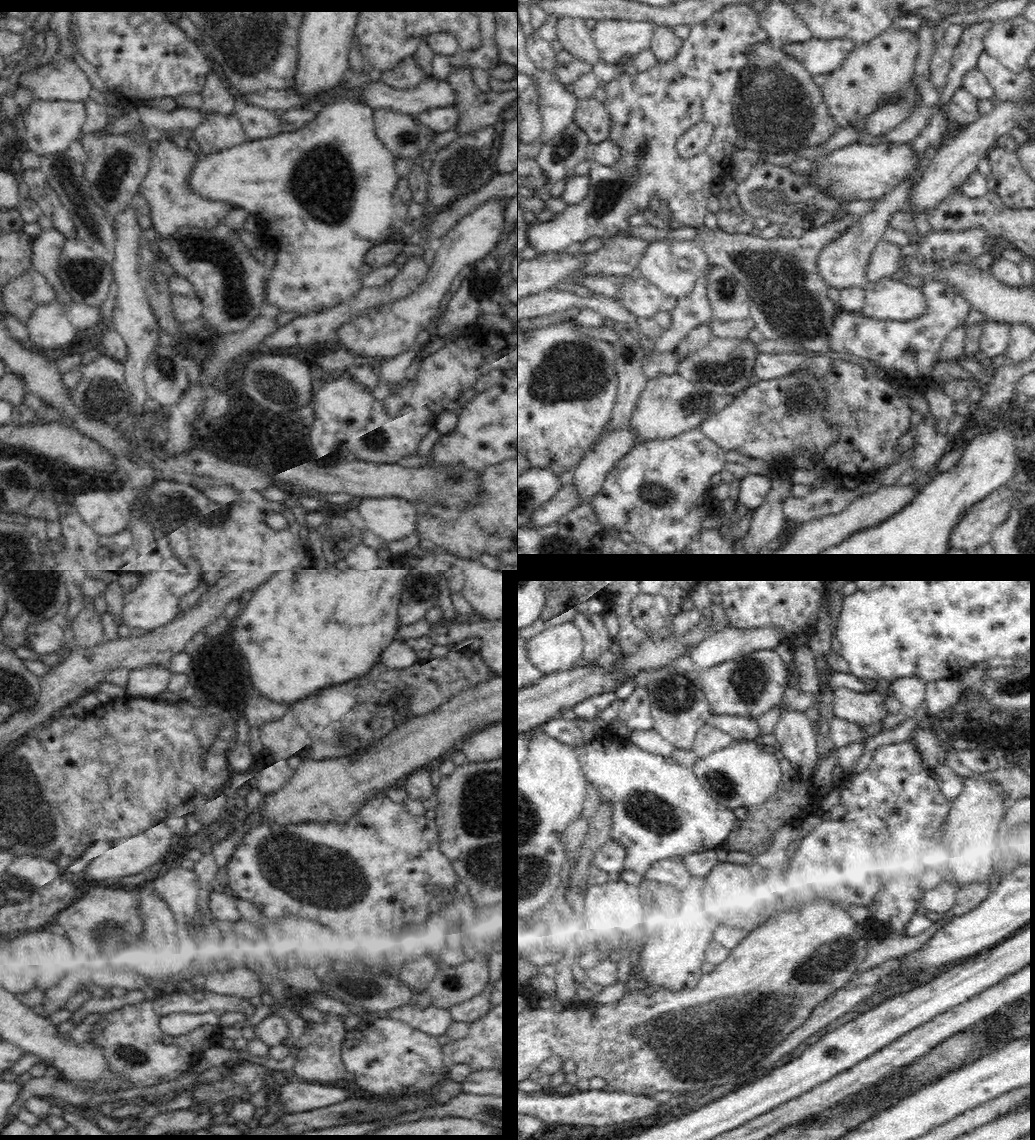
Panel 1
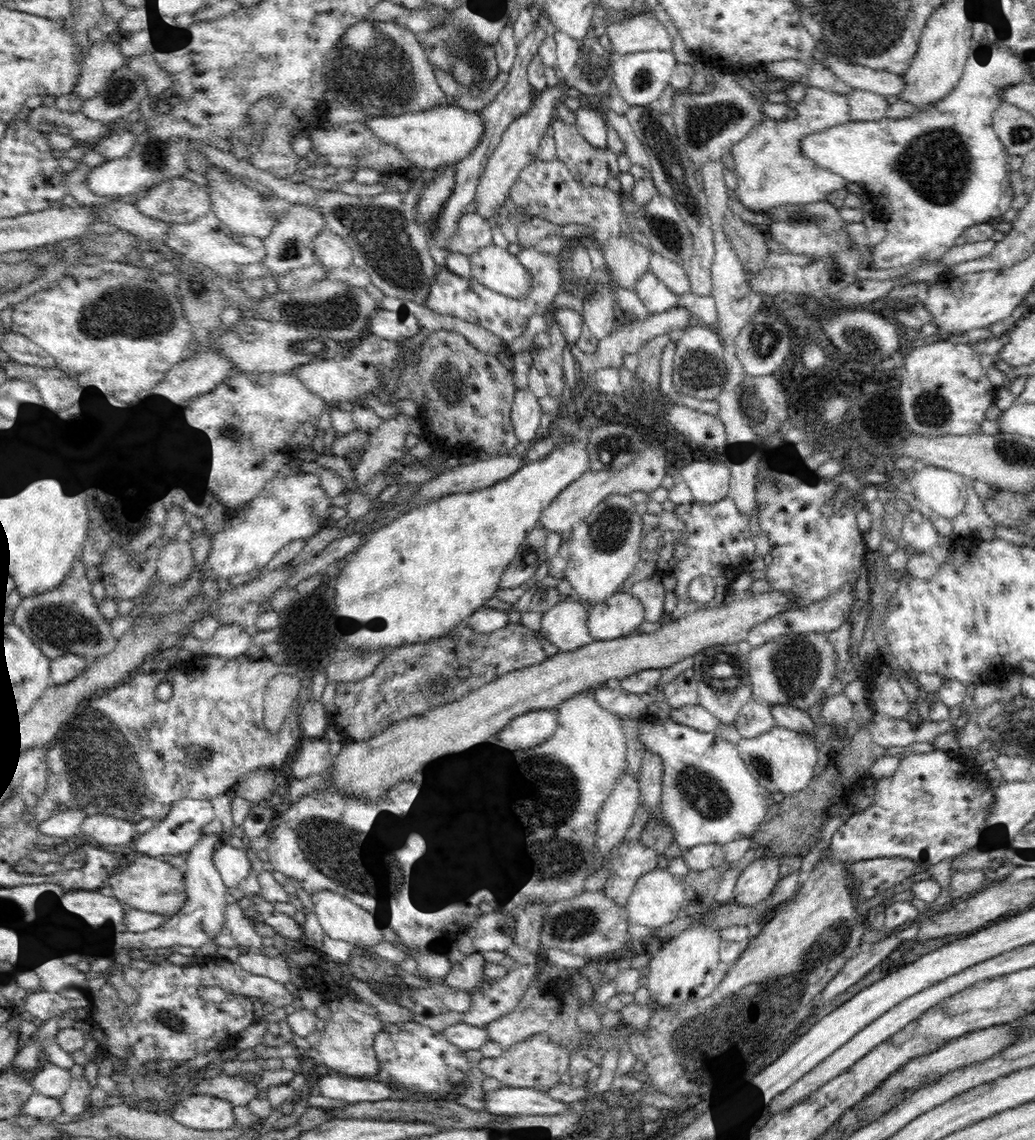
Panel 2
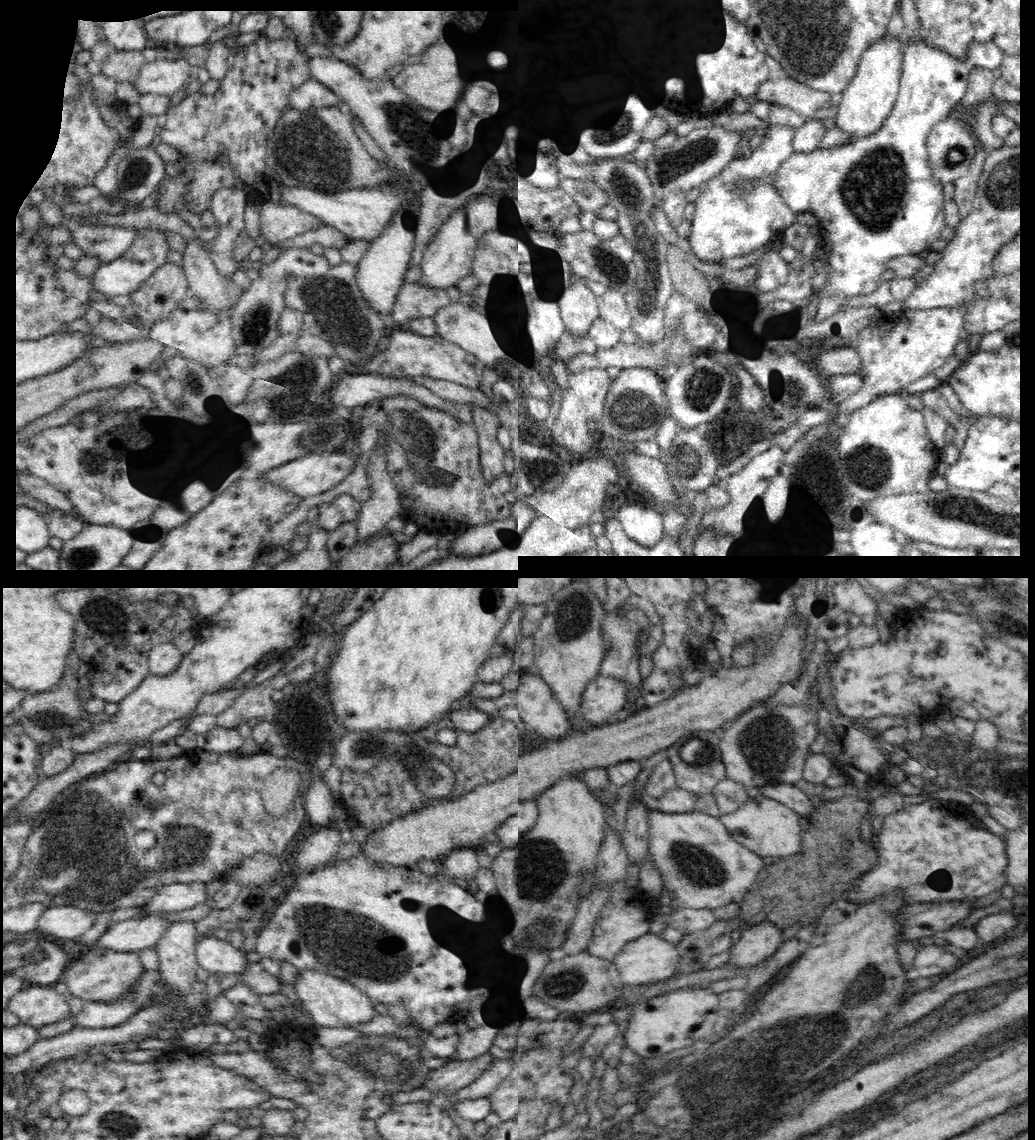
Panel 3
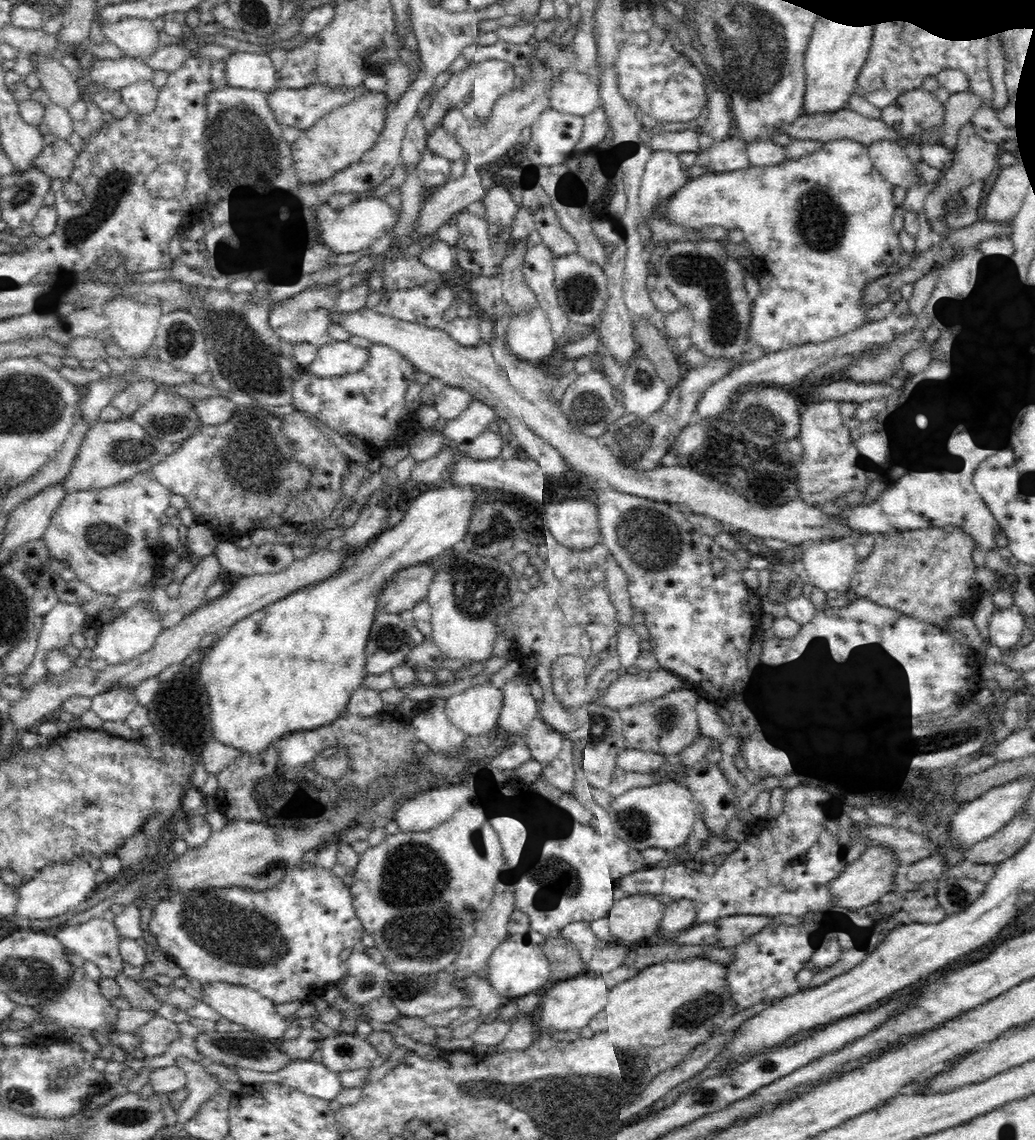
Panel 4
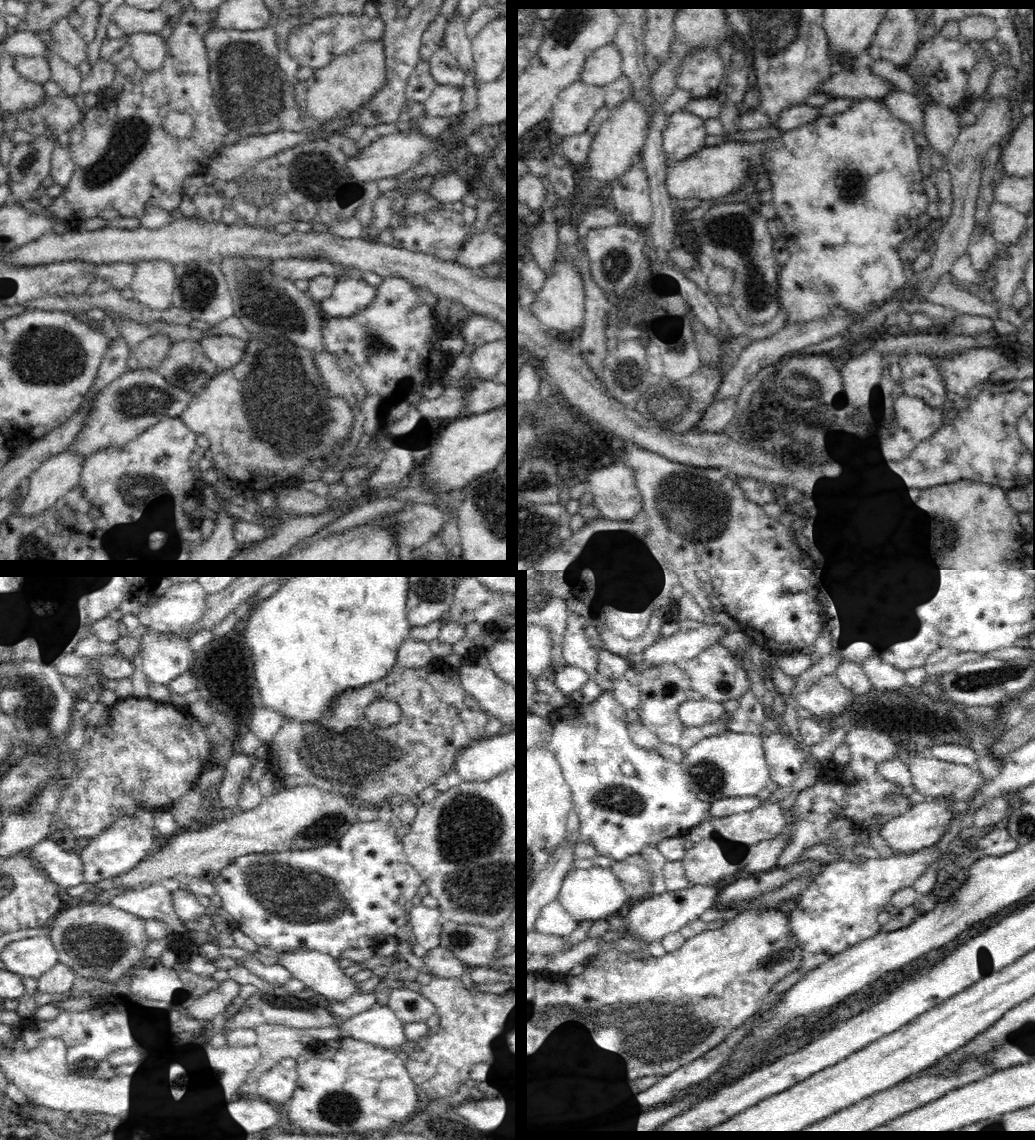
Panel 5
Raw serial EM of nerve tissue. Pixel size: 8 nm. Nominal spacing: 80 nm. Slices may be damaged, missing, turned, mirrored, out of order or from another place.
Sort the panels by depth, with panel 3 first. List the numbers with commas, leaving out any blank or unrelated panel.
3, 2, 1, 4, 5

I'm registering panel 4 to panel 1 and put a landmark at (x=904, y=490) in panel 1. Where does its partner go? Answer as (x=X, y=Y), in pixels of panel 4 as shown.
(x=346, y=548)

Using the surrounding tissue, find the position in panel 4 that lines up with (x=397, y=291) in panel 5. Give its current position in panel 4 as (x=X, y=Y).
(x=378, y=357)

